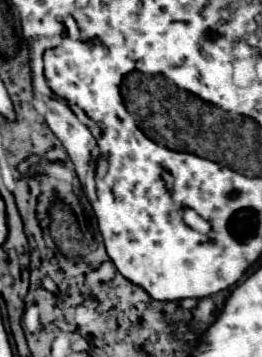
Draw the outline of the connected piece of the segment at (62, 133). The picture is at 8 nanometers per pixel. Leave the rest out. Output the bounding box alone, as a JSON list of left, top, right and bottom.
[46,102,97,180]

